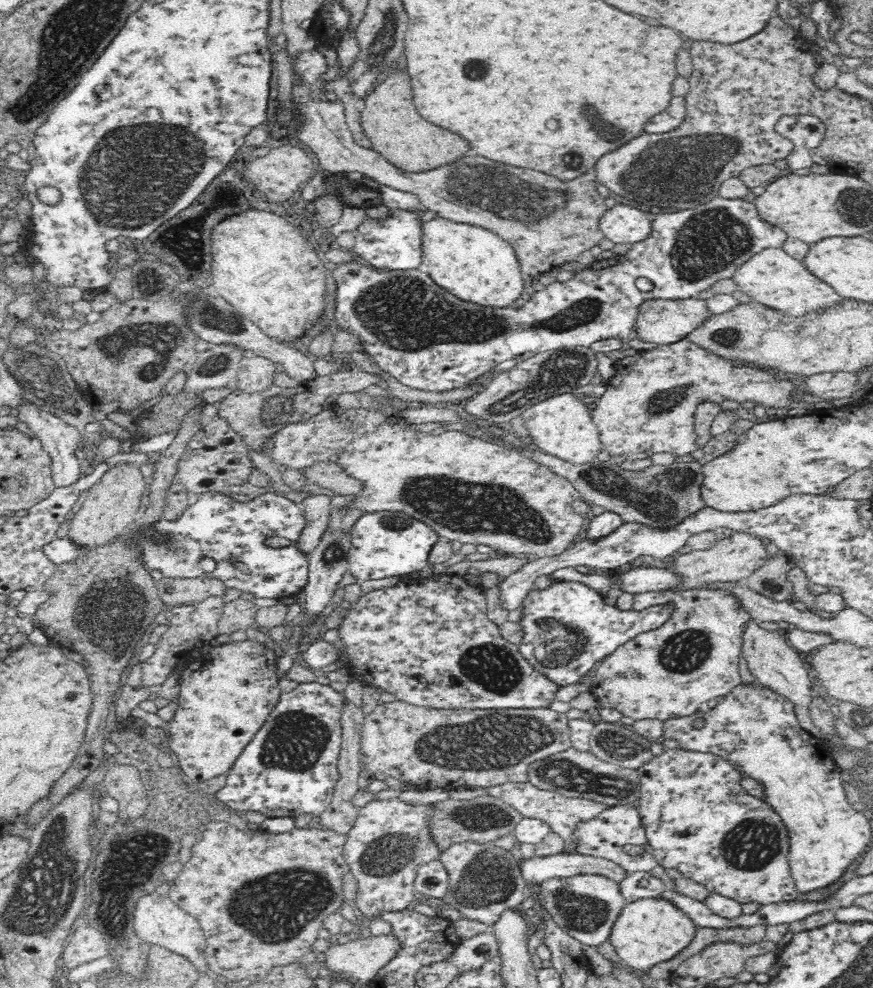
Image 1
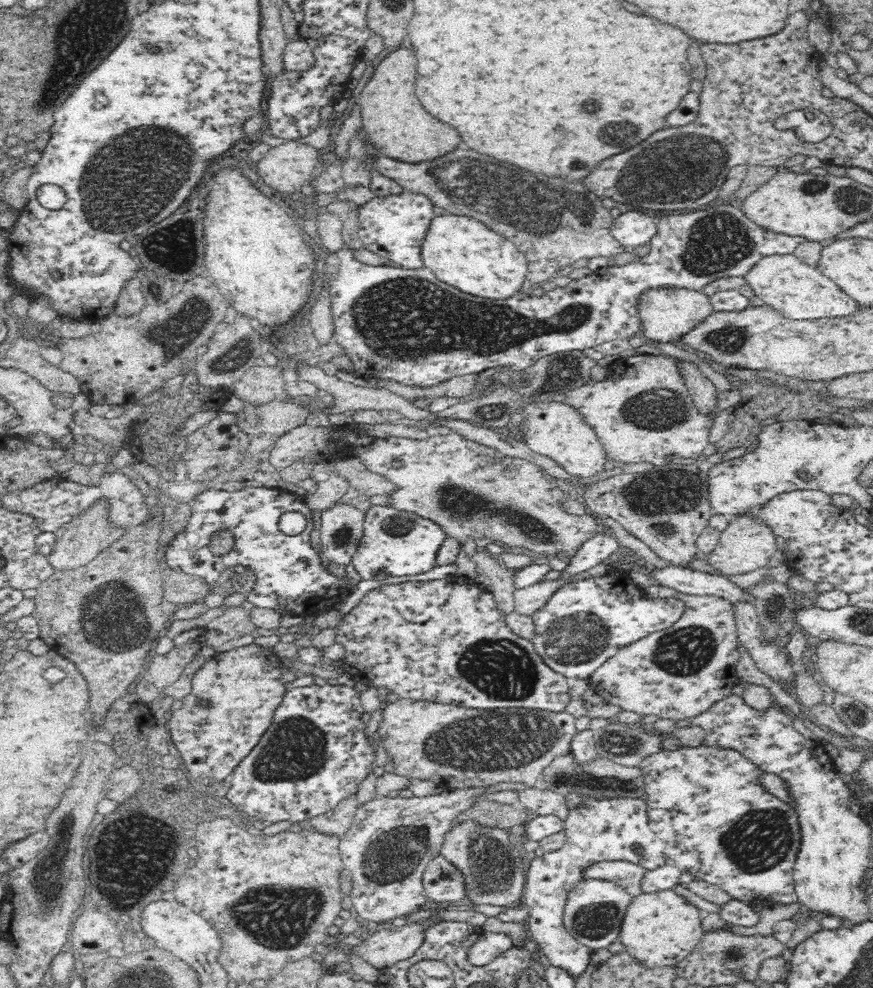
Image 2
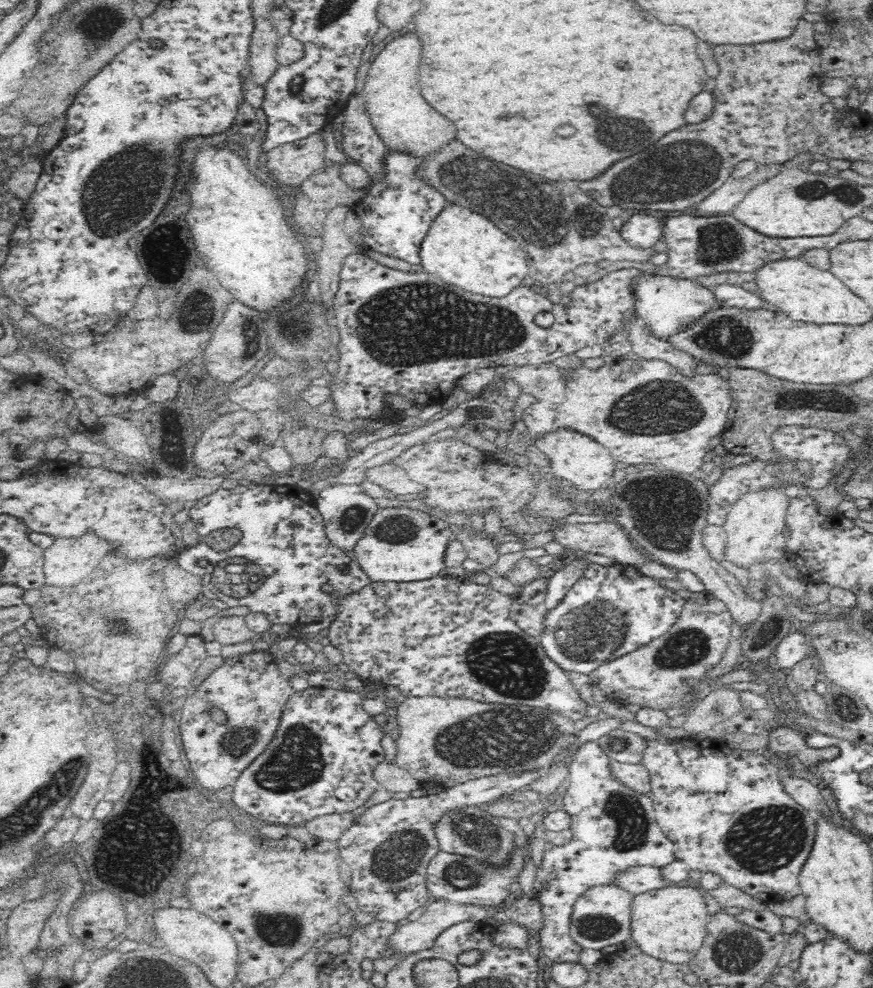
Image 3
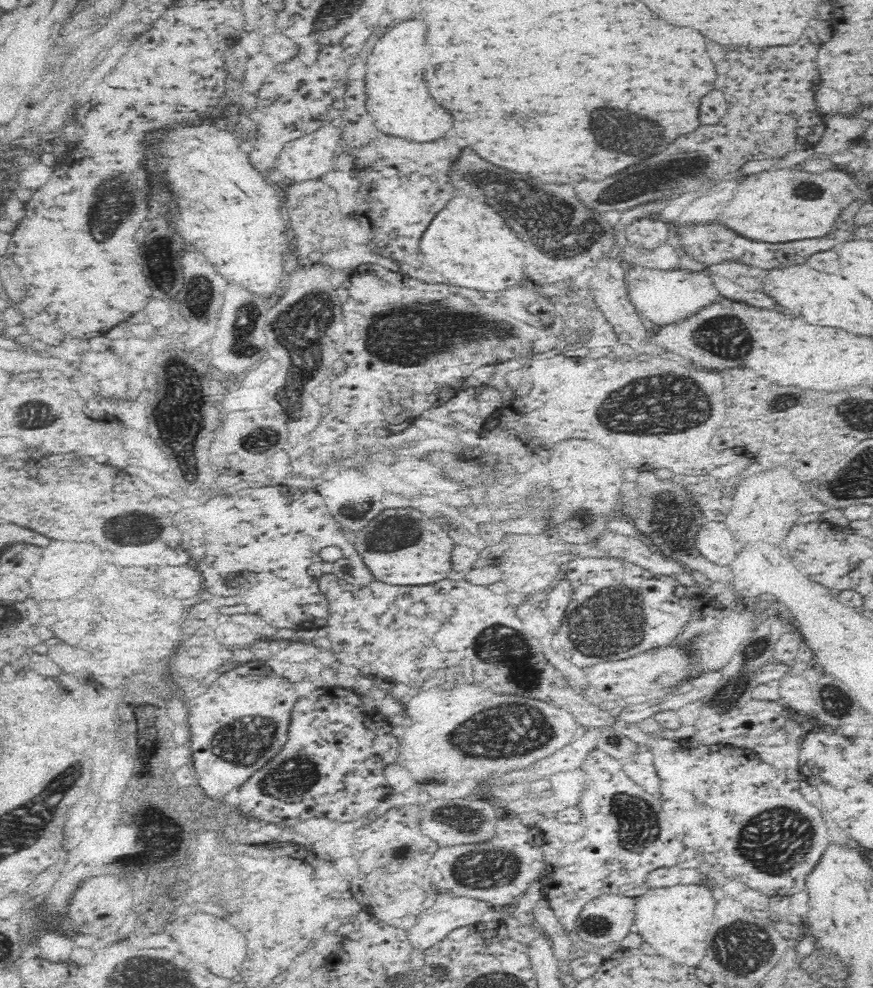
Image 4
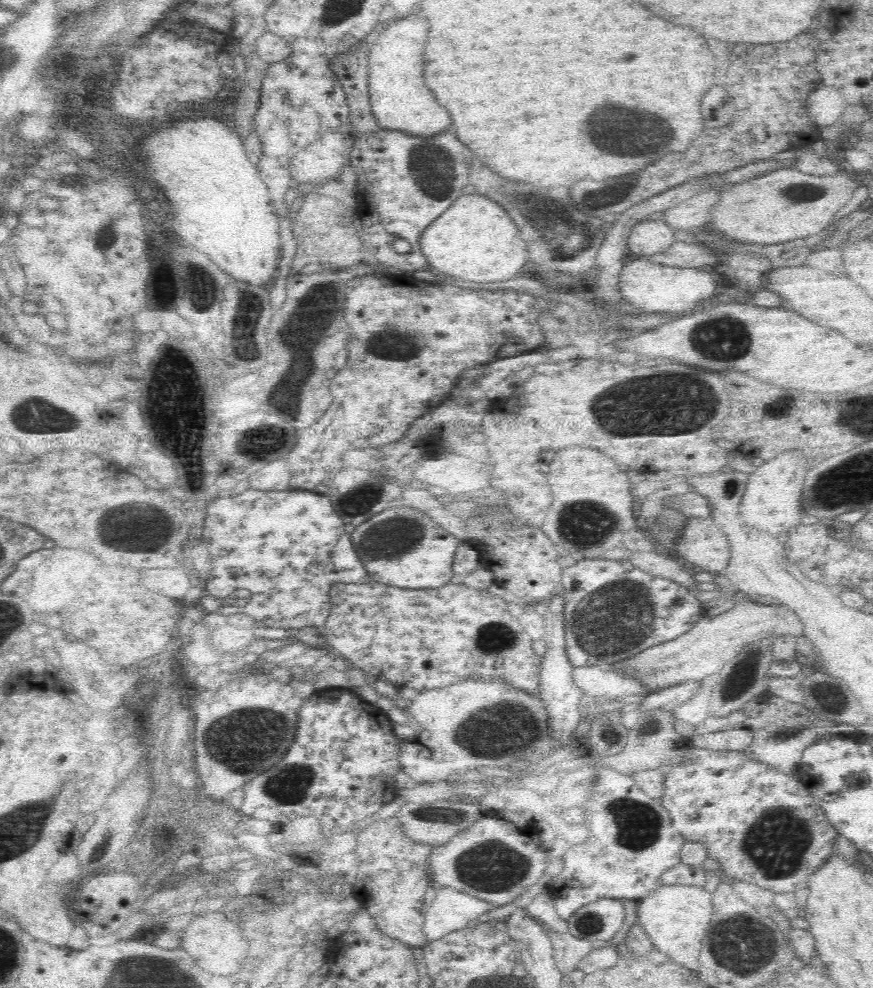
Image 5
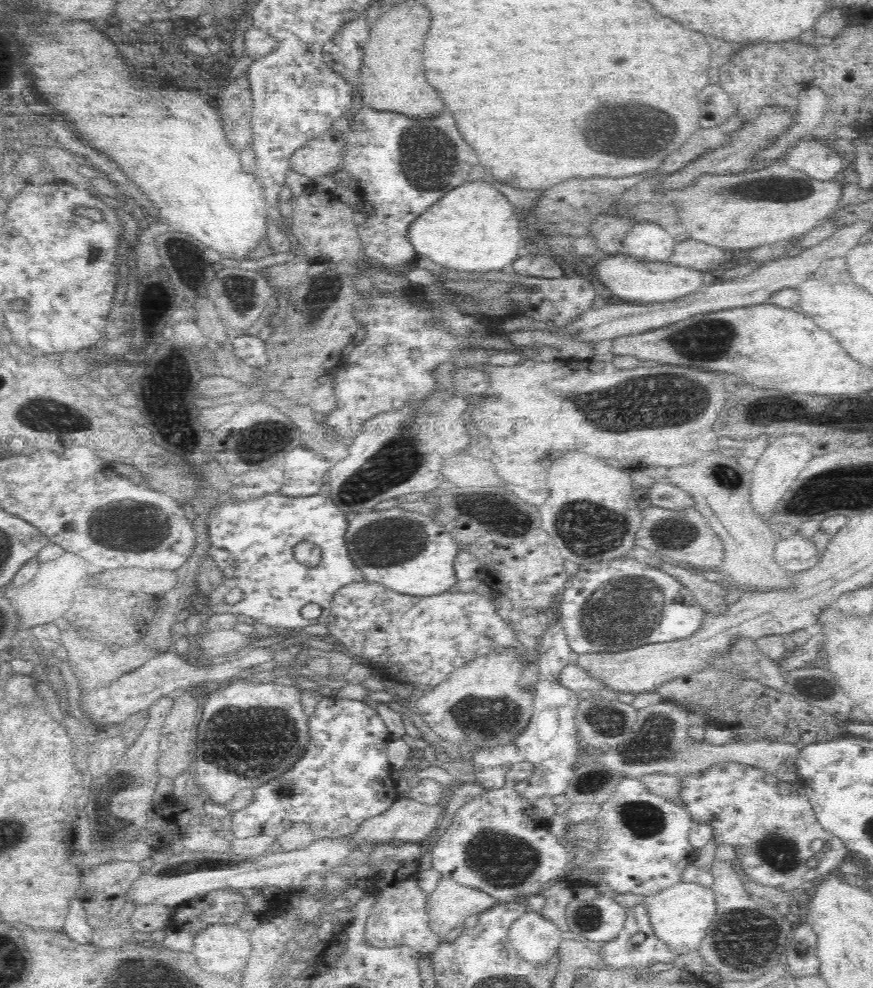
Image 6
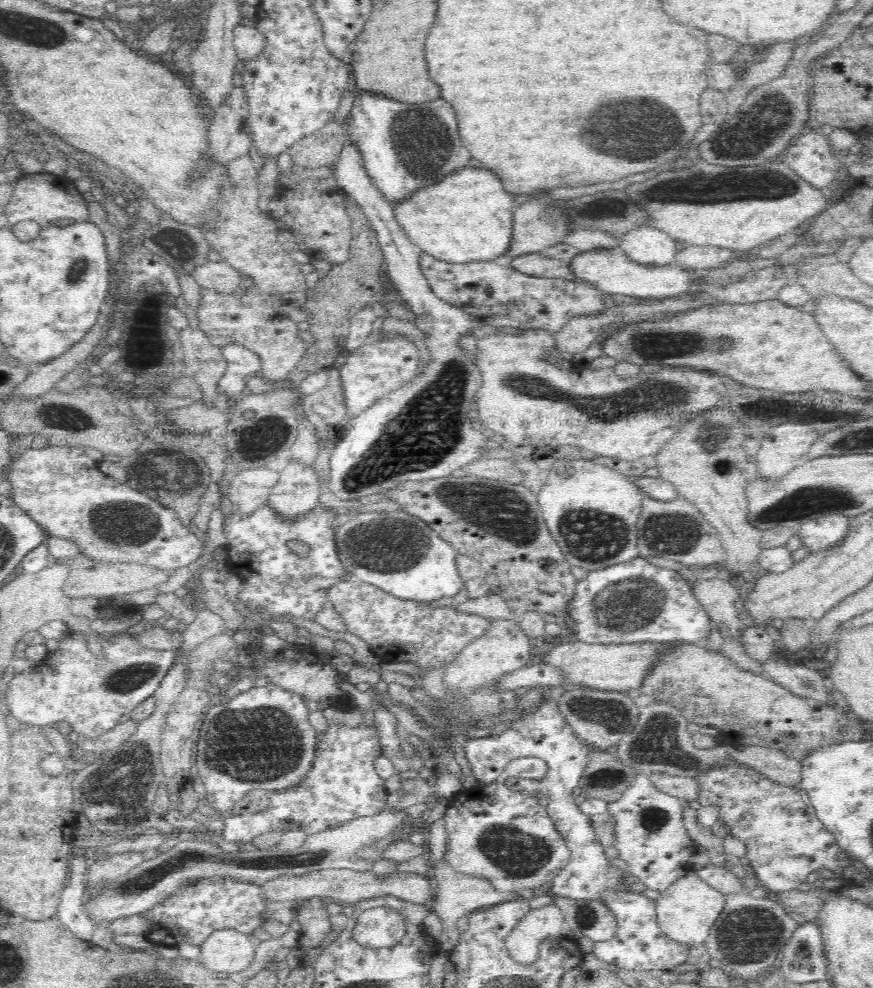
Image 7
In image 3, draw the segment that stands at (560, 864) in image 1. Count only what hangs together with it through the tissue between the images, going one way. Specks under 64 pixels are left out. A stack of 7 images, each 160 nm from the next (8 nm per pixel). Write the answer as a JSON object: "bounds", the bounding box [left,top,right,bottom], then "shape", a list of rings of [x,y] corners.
{"bounds":[618,866,674,896],"shape":[[[653,866],[631,869],[618,878],[618,886],[627,890],[632,896],[674,885],[670,879],[663,876],[661,869]]]}

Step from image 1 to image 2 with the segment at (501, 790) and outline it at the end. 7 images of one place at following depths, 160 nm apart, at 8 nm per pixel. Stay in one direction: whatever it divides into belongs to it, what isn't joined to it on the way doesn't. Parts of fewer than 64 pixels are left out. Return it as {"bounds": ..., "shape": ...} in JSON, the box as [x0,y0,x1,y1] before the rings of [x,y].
{"bounds":[516,785,567,819],"shape":[[[540,785],[528,786],[524,790],[516,790],[519,805],[528,808],[538,815],[556,815],[561,819],[567,817],[565,795],[543,788]]]}

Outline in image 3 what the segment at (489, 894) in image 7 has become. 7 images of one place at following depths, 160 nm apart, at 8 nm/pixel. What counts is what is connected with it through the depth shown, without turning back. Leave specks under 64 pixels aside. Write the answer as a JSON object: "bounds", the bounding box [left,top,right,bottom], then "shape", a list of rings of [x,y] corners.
{"bounds":[390,899,492,957],"shape":[[[433,899],[426,908],[421,910],[421,914],[416,921],[405,922],[398,925],[398,930],[392,934],[390,943],[392,943],[396,952],[399,952],[400,957],[408,956],[412,953],[419,953],[421,950],[432,948],[434,942],[438,940],[438,936],[451,926],[468,920],[476,920],[476,916],[477,922],[485,921],[491,913],[492,910],[480,905],[465,905],[449,900]]]}

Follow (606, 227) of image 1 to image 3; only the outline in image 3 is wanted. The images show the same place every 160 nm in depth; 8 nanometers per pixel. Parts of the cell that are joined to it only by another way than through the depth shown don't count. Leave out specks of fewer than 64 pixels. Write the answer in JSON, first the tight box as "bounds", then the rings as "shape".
{"bounds":[619,212,663,247],"shape":[[[633,212],[627,215],[625,224],[619,230],[621,237],[624,238],[632,247],[654,247],[661,246],[663,240],[663,220],[658,220],[654,213],[652,218],[646,212]]]}

